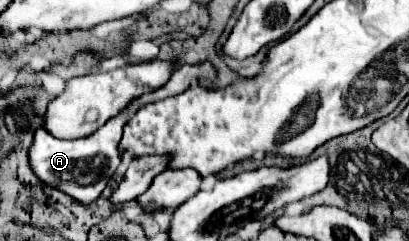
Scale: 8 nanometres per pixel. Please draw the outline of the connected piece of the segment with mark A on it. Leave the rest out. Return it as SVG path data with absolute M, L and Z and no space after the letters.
M204 63L198 67L192 65L182 65L174 71L174 75L170 77L170 81L162 87L156 89L156 93L148 93L142 95L140 99L136 99L130 107L126 107L118 117L110 119L104 127L100 127L98 131L94 131L92 135L84 137L84 139L74 139L74 141L64 141L64 139L54 139L52 135L48 135L44 129L36 129L34 133L34 141L28 149L28 163L32 173L36 173L36 177L40 177L40 181L44 185L52 185L54 189L60 189L62 193L68 193L68 197L72 197L74 201L80 201L82 205L88 205L92 201L96 201L102 193L102 189L106 187L106 183L110 181L110 177L114 175L116 167L120 165L120 153L118 153L118 143L122 139L122 127L128 121L130 113L136 113L136 109L144 103L150 101L158 101L164 99L168 95L178 95L184 89L188 89L190 81L196 77L210 77L214 79L214 69Z

